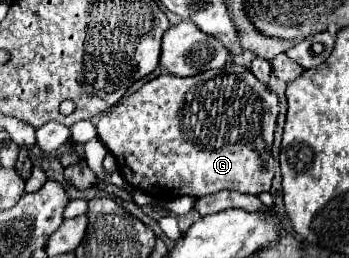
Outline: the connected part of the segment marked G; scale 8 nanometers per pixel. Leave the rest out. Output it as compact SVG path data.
M225 63L221 69L203 71L185 79L163 73L147 81L141 89L121 99L111 111L101 115L97 133L115 157L121 177L157 201L171 201L183 195L199 199L221 189L259 195L271 189L275 173L271 145L277 113L279 99L267 85L259 83L249 69Z

